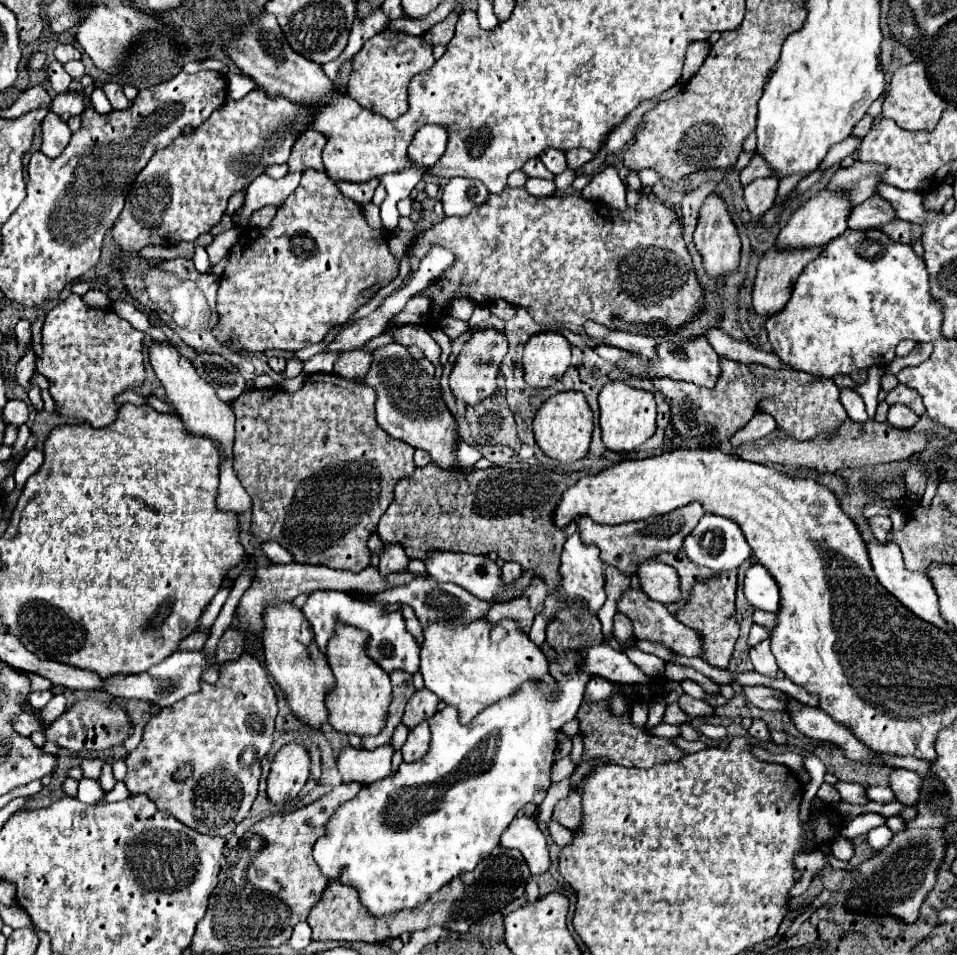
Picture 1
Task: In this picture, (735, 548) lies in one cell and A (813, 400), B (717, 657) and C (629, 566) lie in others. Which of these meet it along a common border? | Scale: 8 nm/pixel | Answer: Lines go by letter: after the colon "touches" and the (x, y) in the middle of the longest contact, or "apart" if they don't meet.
A: apart
B: touches (724, 571)
C: touches (691, 531)

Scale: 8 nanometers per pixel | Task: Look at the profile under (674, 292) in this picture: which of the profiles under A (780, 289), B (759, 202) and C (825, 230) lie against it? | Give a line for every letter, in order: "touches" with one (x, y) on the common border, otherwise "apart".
A: apart
B: apart
C: apart

